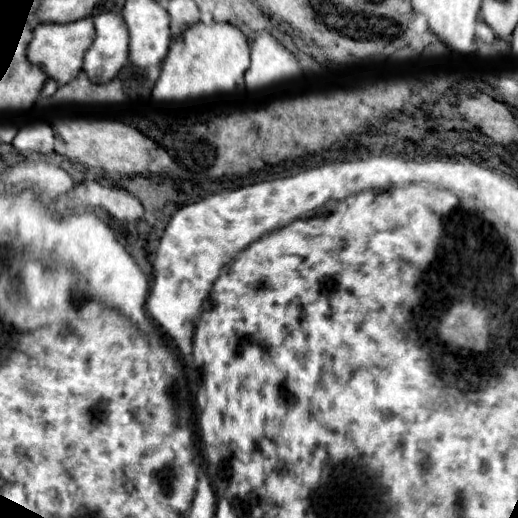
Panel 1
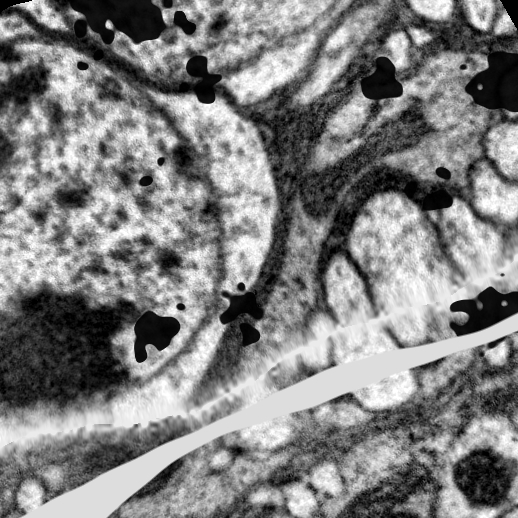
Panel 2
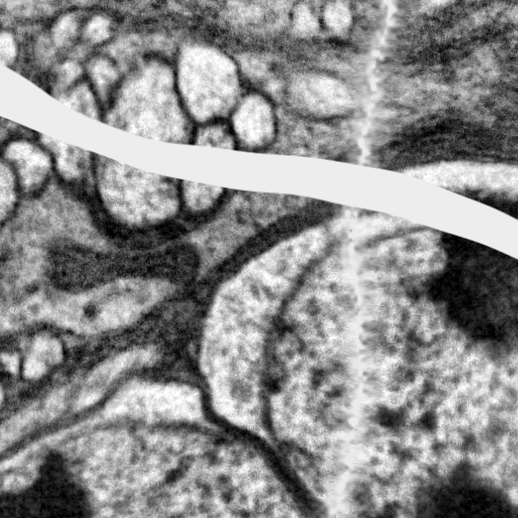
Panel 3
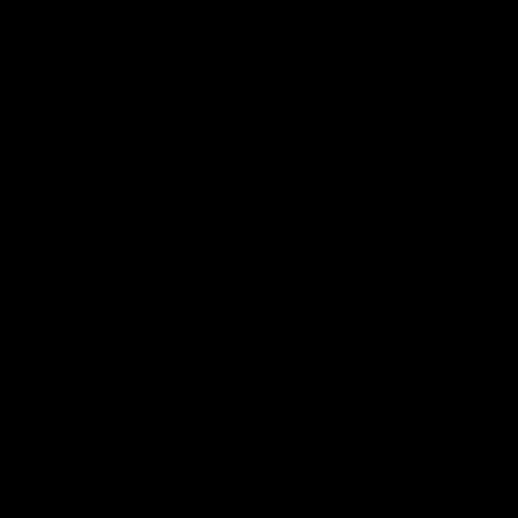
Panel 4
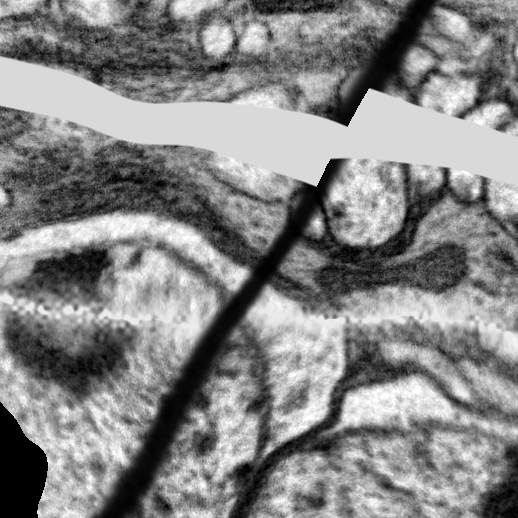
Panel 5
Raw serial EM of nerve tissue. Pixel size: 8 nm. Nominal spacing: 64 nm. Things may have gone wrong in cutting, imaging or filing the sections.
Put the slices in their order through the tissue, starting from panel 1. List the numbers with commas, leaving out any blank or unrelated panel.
1, 5, 3, 2

